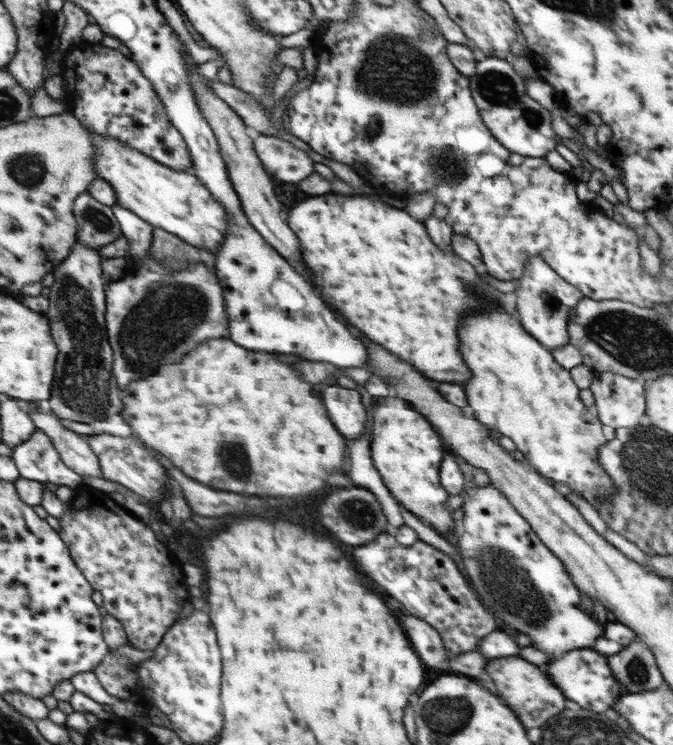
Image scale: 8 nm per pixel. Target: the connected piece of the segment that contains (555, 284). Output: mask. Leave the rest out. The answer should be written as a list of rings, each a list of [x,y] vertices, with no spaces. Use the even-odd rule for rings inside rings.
[[[530,258],[525,266],[525,273],[519,278],[516,294],[516,310],[520,314],[520,322],[525,330],[537,342],[544,344],[551,352],[562,345],[569,343],[567,326],[572,315],[572,310],[583,299],[584,293],[564,280],[554,272],[542,258]]]

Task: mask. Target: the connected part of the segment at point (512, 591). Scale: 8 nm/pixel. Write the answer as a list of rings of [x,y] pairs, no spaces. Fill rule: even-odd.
[[[446,444],[446,449],[450,449],[465,477],[461,493],[464,496],[461,506],[464,530],[456,530],[459,562],[485,605],[494,610],[502,622],[534,638],[532,646],[550,652],[552,656],[574,649],[592,648],[605,632],[605,624],[581,607],[580,590],[570,578],[566,566],[538,538],[537,532],[526,522],[526,518],[522,518],[502,490],[492,485],[475,485],[472,476],[474,466],[454,454],[452,446]]]

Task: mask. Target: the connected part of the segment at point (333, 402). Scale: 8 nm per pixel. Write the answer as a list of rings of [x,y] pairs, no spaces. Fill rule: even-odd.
[[[333,384],[322,392],[322,398],[326,398],[326,406],[330,406],[329,417],[346,438],[358,438],[366,432],[368,412],[356,389]]]

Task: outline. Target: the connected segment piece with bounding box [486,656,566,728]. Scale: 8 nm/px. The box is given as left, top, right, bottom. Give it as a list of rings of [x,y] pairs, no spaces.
[[[510,656],[510,658],[490,660],[486,666],[486,672],[490,674],[490,678],[496,686],[494,692],[502,694],[502,698],[506,698],[506,702],[510,702],[510,706],[514,706],[514,710],[518,710],[518,718],[522,718],[522,722],[526,722],[526,728],[542,726],[548,718],[560,714],[566,708],[566,696],[562,694],[562,690],[550,680],[550,676],[546,672],[542,672],[538,666],[526,662],[524,658]]]

